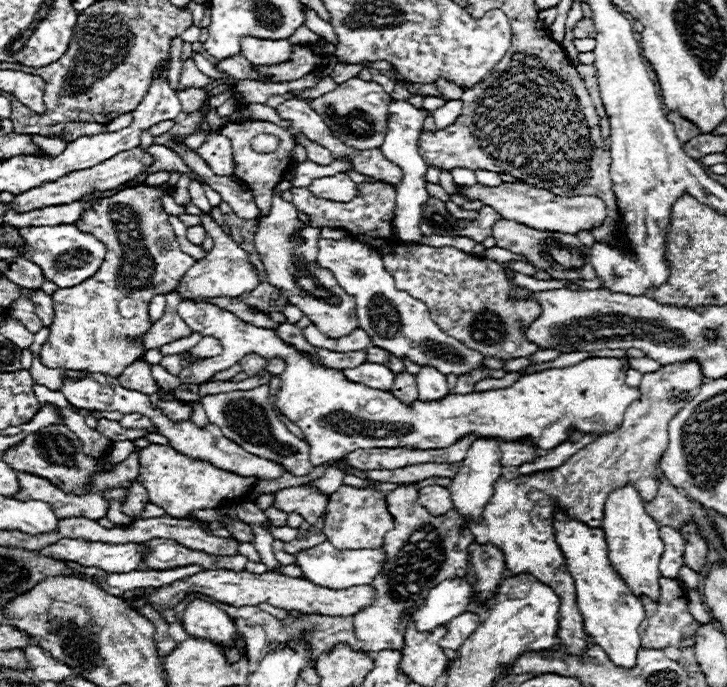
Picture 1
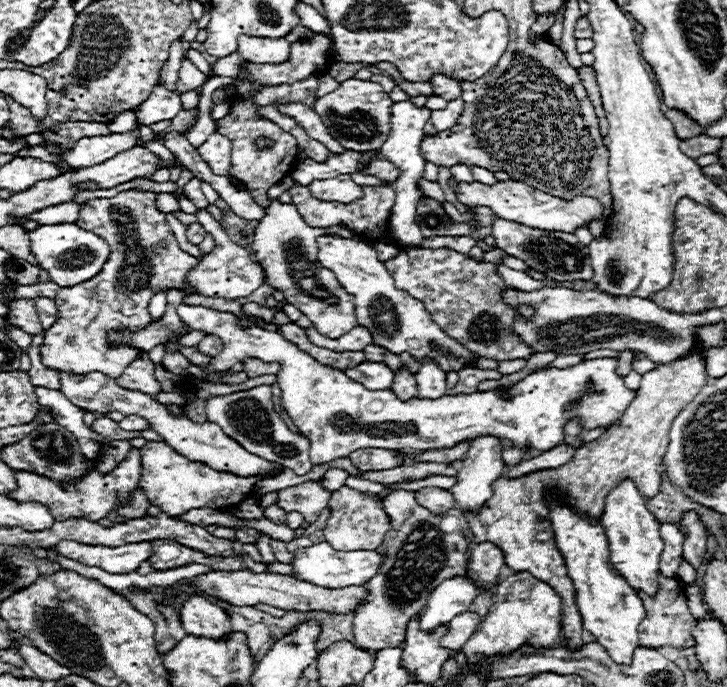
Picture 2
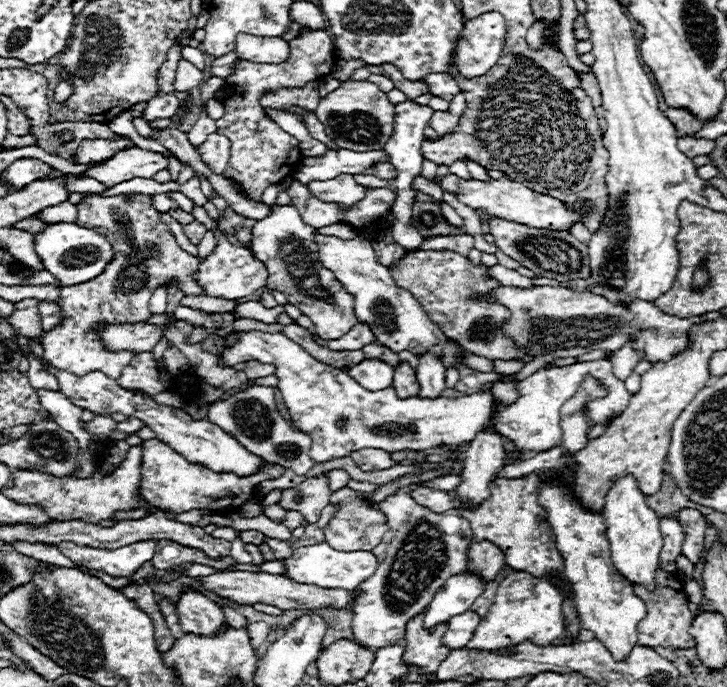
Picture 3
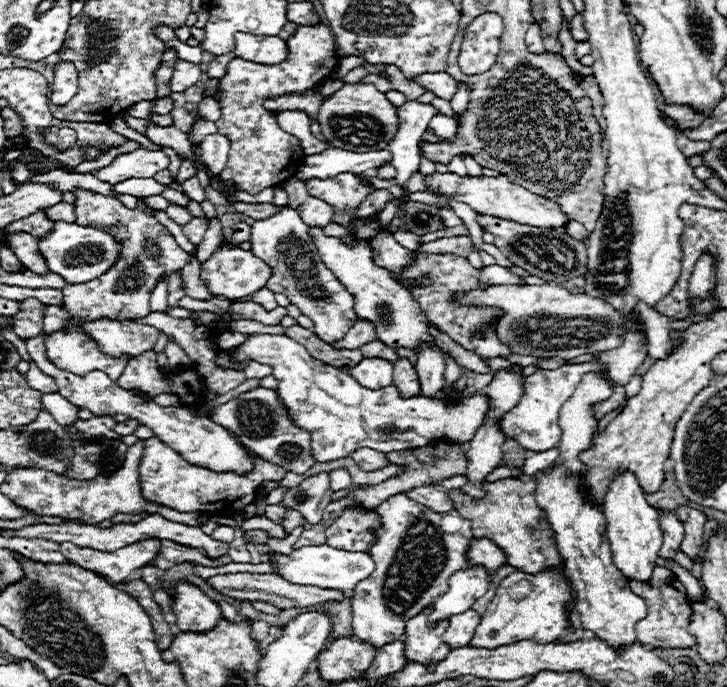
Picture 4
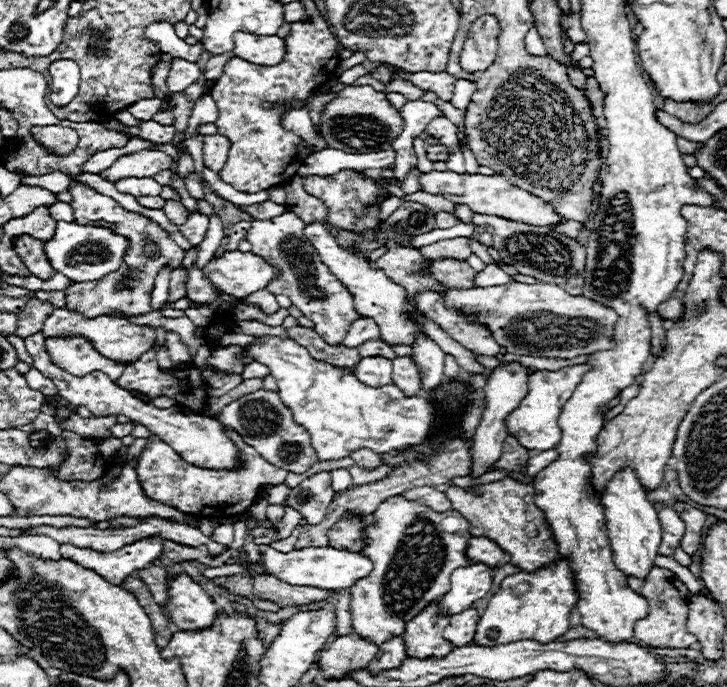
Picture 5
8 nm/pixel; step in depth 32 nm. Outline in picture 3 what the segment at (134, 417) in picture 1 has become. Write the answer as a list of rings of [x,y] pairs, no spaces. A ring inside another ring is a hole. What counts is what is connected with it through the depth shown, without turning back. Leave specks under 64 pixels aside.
[[[128,416],[126,420],[122,420],[122,422],[118,422],[118,430],[122,430],[122,432],[128,432],[128,434],[132,434],[132,432],[138,432],[140,428],[144,428],[146,424],[140,420],[140,418],[134,418],[134,416]]]

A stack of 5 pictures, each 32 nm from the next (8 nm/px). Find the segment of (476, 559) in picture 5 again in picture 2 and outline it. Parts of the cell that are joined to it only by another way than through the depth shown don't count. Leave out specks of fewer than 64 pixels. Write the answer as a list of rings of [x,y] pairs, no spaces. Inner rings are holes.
[[[492,542],[470,544],[468,546],[468,574],[476,580],[480,590],[494,586],[504,568],[504,554]]]

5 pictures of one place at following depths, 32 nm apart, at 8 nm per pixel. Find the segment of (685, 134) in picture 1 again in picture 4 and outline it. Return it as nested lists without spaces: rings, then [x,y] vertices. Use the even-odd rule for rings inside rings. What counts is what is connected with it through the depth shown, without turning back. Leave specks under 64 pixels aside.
[[[666,104],[662,110],[668,118],[672,118],[680,130],[688,130],[688,128],[698,128],[702,124],[702,116],[696,114],[694,110],[690,110],[688,106],[676,106],[676,104]]]

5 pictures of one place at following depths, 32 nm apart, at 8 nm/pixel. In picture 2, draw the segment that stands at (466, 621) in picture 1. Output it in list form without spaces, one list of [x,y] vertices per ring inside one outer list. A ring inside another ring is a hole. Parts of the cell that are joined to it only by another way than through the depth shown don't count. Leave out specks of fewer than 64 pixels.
[[[464,612],[456,618],[452,618],[452,622],[448,622],[448,632],[446,636],[442,636],[440,646],[446,646],[448,650],[460,650],[464,646],[464,642],[474,634],[474,630],[480,624],[480,616],[474,612]]]

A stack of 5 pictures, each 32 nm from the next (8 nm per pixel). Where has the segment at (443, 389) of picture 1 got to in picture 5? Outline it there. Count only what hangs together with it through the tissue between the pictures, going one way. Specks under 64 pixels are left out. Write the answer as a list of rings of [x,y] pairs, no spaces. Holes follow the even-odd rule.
[[[418,336],[416,344],[412,346],[414,356],[416,356],[416,368],[420,374],[422,390],[432,392],[444,382],[444,352],[436,342],[430,338]]]

